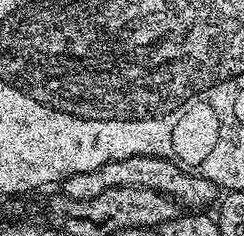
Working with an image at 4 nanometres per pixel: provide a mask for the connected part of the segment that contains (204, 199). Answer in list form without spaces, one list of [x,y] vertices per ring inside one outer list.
[[[137,155],[105,163],[100,169],[92,169],[88,173],[76,173],[61,184],[60,190],[67,199],[88,201],[88,197],[96,197],[96,193],[113,187],[152,189],[156,193],[164,193],[171,201],[178,204],[179,208],[189,209],[194,213],[213,208],[220,199],[220,189],[212,181],[208,181],[208,177],[184,173],[184,169],[172,165],[172,161],[147,155]]]

